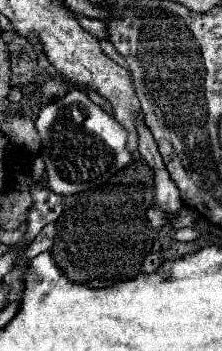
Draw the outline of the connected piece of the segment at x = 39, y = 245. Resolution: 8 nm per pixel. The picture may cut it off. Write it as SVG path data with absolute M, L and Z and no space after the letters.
M46 224L46 226L42 228L42 232L30 242L30 246L28 246L28 250L24 252L24 256L26 256L28 260L32 260L34 256L50 250L52 244L54 244L54 234L56 234L54 224Z

